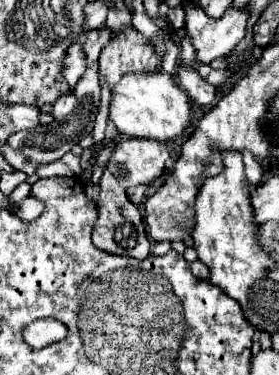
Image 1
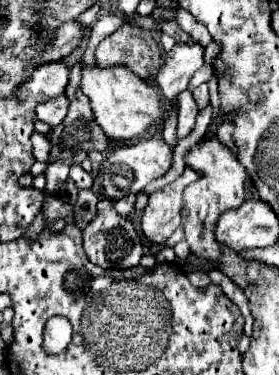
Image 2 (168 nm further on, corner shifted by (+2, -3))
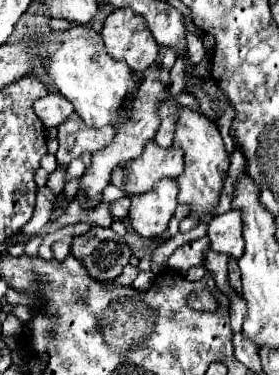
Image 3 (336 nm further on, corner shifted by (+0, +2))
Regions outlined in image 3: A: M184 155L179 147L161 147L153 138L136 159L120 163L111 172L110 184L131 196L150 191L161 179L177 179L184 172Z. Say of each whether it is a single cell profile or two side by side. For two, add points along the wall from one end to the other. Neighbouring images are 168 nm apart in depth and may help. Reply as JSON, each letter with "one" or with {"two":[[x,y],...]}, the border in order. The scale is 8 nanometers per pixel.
{"A":"one"}

